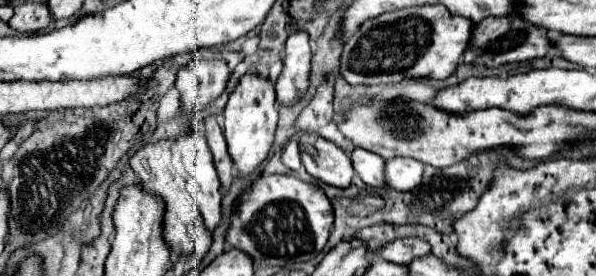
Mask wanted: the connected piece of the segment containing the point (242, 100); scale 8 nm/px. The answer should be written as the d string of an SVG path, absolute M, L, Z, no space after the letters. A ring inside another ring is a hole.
M257 74L243 76L235 92L229 96L223 118L225 118L223 130L225 130L227 150L237 168L235 176L251 176L257 170L257 166L267 158L271 144L275 140L277 102L275 102L273 84Z

